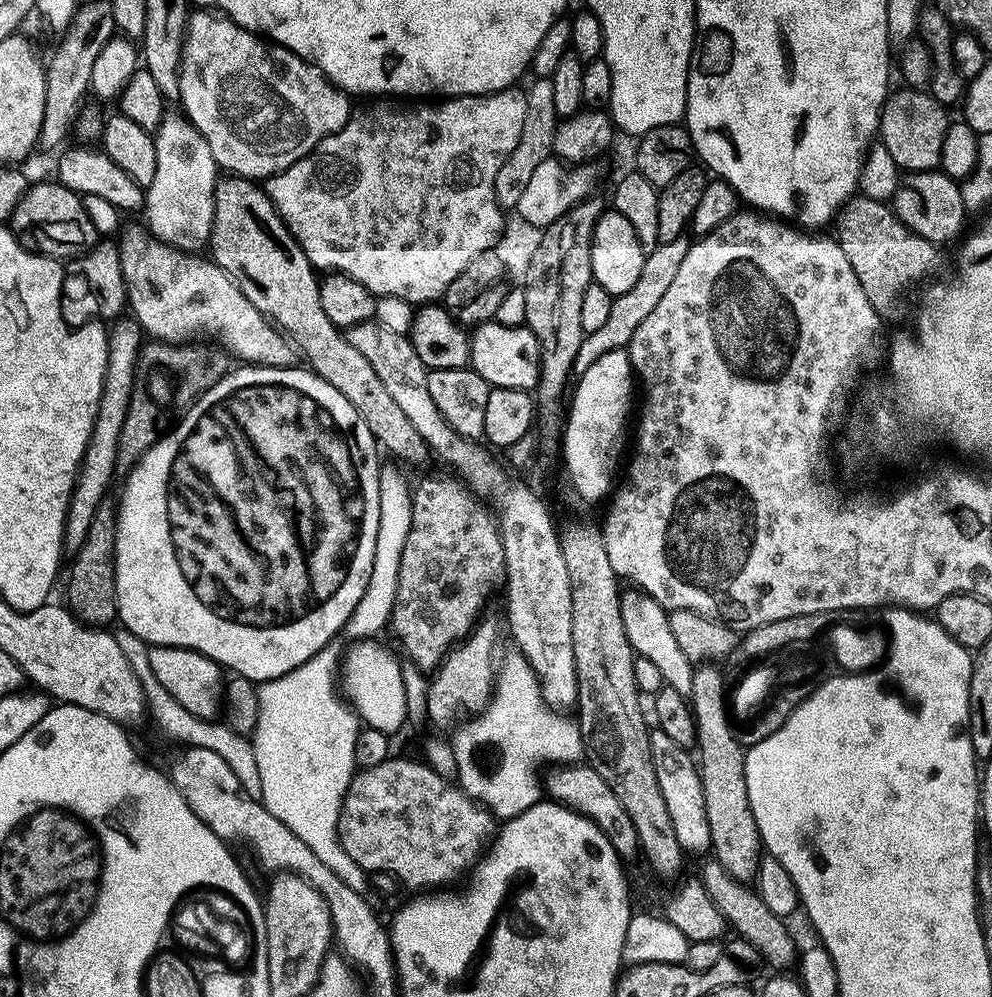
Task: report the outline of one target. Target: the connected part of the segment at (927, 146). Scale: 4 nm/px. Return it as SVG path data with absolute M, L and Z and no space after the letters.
M903 90L897 94L889 95L888 103L884 106L884 113L880 115L879 139L890 150L890 158L900 167L901 173L935 172L942 162L942 146L946 142L946 134L950 127L950 119L946 113L945 105L936 101L935 96L924 90Z

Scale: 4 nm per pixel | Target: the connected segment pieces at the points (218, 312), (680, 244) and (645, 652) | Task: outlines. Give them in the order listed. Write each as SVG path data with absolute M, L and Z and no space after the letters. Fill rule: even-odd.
M132 228L124 237L119 237L118 245L121 270L128 290L127 303L130 305L130 312L133 312L131 315L147 335L148 332L152 335L153 341L184 346L195 341L195 336L204 336L209 332L212 336L220 336L220 348L237 361L265 368L283 368L293 363L294 348L286 339L285 333L277 330L273 321L257 310L250 298L246 298L244 288L228 273L223 272L211 259L198 260L200 258L197 255L169 248L167 244L153 239L145 229L144 232L140 228Z
M681 238L669 244L661 244L654 251L647 253L638 286L634 286L634 290L630 290L630 294L622 294L613 299L610 319L602 326L602 330L585 335L582 350L576 359L577 369L586 369L606 354L627 349L628 345L632 343L634 334L638 334L642 322L646 322L646 318L650 318L650 314L654 314L654 309L661 304L662 297L670 291L670 286L674 286L674 278L678 278L678 270L682 270L682 262L686 262L686 254L692 246L691 239Z
M639 590L625 591L620 605L622 606L622 622L626 626L626 638L630 638L632 651L641 660L654 662L663 673L667 687L676 694L688 694L692 691L692 675L694 664L682 652L680 636L672 625L669 609L659 604L653 597Z

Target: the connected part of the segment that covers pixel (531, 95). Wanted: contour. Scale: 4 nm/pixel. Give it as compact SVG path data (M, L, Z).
M540 78L532 89L527 89L528 105L526 106L526 126L522 129L522 142L518 150L504 163L502 170L498 170L496 179L496 200L501 209L519 209L522 197L526 194L530 181L534 178L538 166L546 162L552 155L552 147L556 141L556 129L561 119L558 110L554 110L554 86L551 79Z

